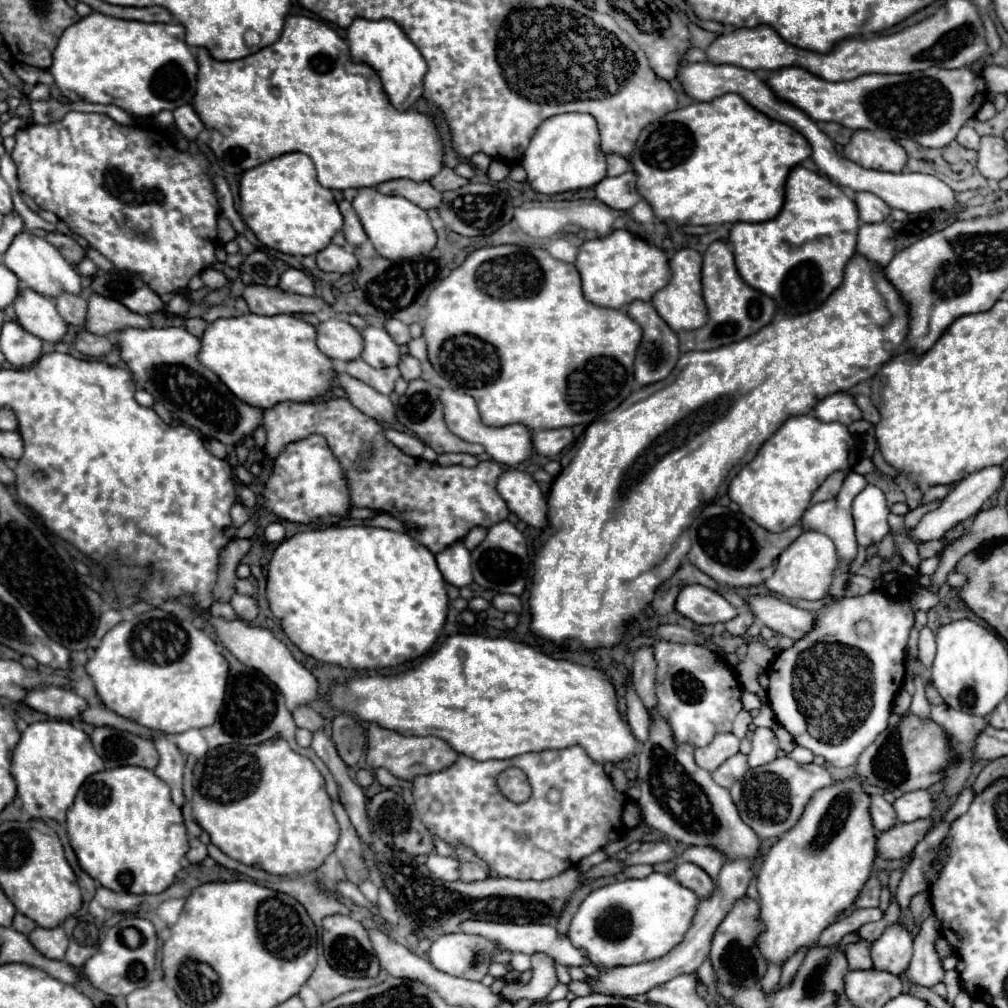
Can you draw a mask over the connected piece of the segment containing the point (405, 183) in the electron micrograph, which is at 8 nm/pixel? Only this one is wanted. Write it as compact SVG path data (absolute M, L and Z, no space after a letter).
M398 178L398 180L388 180L376 186L378 192L382 194L398 194L410 202L414 202L416 206L430 210L430 208L438 208L442 194L438 190L434 190L430 186L430 182L414 182L408 178Z

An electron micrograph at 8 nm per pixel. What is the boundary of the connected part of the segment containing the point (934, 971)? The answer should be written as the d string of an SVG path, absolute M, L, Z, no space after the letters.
M926 918L922 922L922 930L914 940L914 956L910 962L910 968L906 970L906 978L910 984L918 986L936 986L944 978L944 968L942 960L938 958L934 950L934 940L940 936L940 924L934 918Z

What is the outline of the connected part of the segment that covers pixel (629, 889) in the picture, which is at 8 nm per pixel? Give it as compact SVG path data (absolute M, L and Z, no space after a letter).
M652 872L640 880L616 880L592 890L578 906L568 938L576 948L584 948L588 960L598 968L632 966L666 956L684 940L700 898L666 874Z

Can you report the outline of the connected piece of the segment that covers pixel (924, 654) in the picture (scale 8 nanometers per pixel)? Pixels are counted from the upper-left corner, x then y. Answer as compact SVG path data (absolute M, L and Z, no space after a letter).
M922 628L920 630L920 642L918 642L918 650L920 650L920 662L924 664L926 670L930 670L932 660L936 656L936 636L932 634L930 628Z

